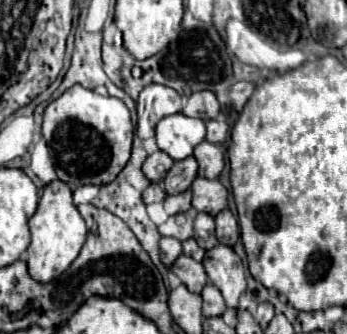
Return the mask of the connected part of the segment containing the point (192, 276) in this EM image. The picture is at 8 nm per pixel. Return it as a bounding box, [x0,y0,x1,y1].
[171,255,207,293]

